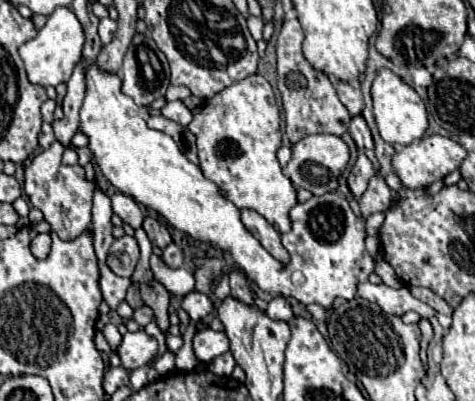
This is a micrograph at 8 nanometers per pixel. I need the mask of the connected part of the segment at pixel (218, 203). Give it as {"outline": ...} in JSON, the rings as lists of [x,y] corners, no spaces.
{"outline":[[[96,65],[88,69],[86,75],[86,97],[80,107],[80,129],[88,135],[90,143],[88,147],[94,153],[96,165],[102,169],[106,179],[122,193],[130,195],[138,203],[144,203],[146,207],[158,211],[172,227],[188,233],[194,239],[200,241],[210,241],[216,249],[226,249],[234,263],[246,273],[250,281],[254,281],[262,291],[268,291],[272,295],[282,295],[282,297],[294,297],[302,305],[320,305],[324,309],[332,309],[332,303],[336,297],[346,297],[352,299],[356,295],[356,285],[368,281],[368,275],[374,271],[374,261],[370,253],[364,247],[366,231],[364,231],[364,219],[358,219],[346,197],[338,197],[338,193],[326,193],[320,197],[310,197],[304,203],[298,203],[292,211],[292,231],[282,235],[282,245],[290,253],[290,265],[280,267],[278,261],[260,245],[260,241],[244,227],[240,221],[240,209],[228,201],[226,197],[220,195],[218,187],[208,181],[200,167],[192,165],[178,145],[174,143],[172,137],[148,129],[146,121],[142,117],[140,107],[120,91],[120,77],[116,73],[104,73]]]}

